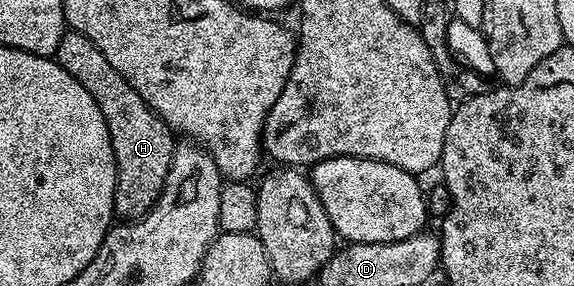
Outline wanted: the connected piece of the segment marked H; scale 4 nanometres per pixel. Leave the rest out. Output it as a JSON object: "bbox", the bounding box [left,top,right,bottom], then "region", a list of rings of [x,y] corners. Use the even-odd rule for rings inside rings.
{"bbox":[55,29,178,220],"region":[[[69,29],[58,40],[55,60],[98,104],[102,120],[110,132],[110,144],[116,157],[116,191],[114,192],[114,214],[120,220],[135,220],[147,212],[158,200],[170,172],[172,153],[178,142],[173,131],[148,107],[146,100],[138,96],[125,78],[110,65],[110,60],[94,48],[94,44],[77,30]]]}

